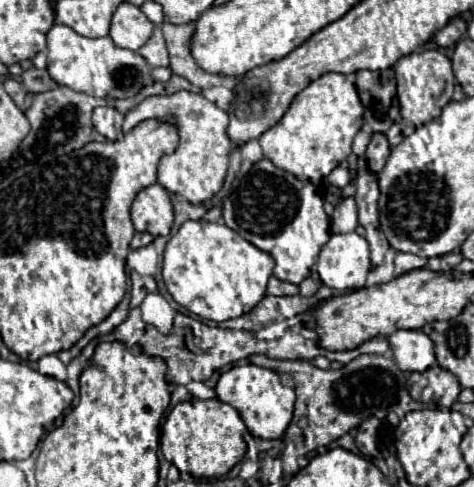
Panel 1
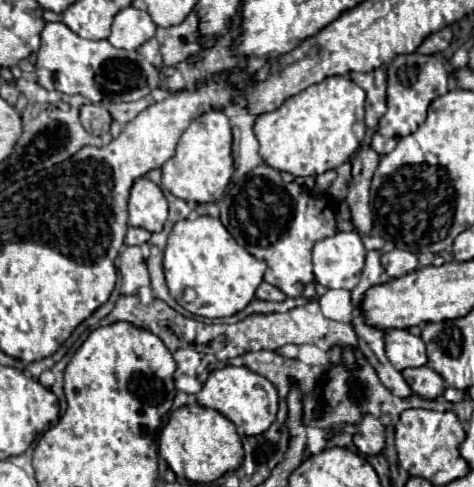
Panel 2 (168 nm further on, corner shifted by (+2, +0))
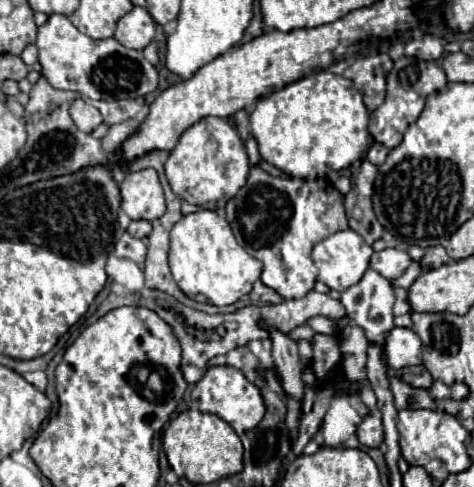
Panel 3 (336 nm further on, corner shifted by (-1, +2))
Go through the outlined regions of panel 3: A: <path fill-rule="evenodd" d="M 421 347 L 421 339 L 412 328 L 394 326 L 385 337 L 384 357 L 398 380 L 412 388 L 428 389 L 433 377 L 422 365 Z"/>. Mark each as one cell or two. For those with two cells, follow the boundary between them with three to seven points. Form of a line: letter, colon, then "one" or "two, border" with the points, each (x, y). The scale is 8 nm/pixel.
A: two, border (421, 365), (408, 365), (392, 372)

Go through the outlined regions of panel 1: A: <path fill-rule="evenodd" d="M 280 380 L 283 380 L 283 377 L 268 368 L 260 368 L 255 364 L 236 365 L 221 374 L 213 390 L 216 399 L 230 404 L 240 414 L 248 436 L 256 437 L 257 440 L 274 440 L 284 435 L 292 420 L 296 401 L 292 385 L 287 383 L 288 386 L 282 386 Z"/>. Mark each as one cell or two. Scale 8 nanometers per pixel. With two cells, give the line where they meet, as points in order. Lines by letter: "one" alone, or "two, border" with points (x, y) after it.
A: one

